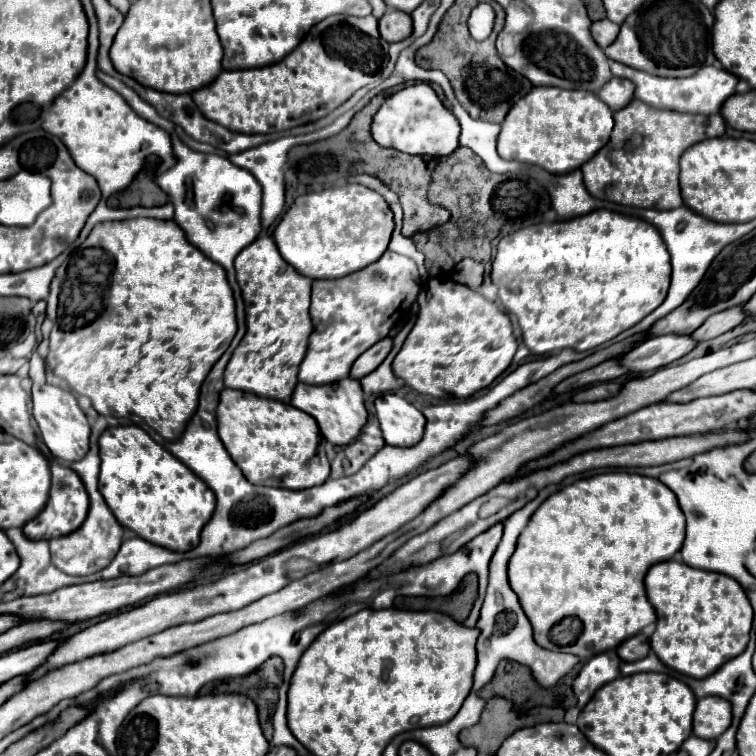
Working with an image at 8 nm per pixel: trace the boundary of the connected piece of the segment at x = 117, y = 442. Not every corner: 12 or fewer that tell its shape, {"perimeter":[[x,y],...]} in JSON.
{"perimeter":[[140,426],[100,436],[116,520],[176,552],[198,546],[214,492]]}

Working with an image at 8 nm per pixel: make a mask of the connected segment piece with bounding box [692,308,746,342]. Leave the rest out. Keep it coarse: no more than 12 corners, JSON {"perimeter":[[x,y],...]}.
{"perimeter":[[744,308],[710,316],[692,338],[712,340],[746,318]]}

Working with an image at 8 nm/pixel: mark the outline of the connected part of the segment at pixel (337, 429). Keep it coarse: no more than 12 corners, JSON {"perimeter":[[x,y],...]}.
{"perimeter":[[354,378],[300,382],[292,406],[318,422],[324,440],[350,444],[366,424]]}

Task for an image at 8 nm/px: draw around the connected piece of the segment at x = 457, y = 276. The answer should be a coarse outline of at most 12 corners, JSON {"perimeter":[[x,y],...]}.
{"perimeter":[[466,258],[456,266],[452,278],[476,288],[482,284],[484,266]]}

